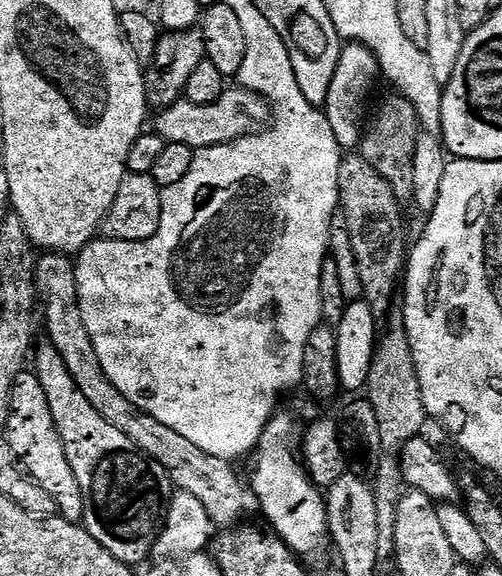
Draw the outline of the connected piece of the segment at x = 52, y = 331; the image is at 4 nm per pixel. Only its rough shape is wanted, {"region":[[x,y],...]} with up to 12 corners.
{"region":[[75,260],[35,261],[46,337],[77,390],[133,446],[165,466],[216,529],[249,500],[229,460],[205,454],[133,406],[93,350]]}

